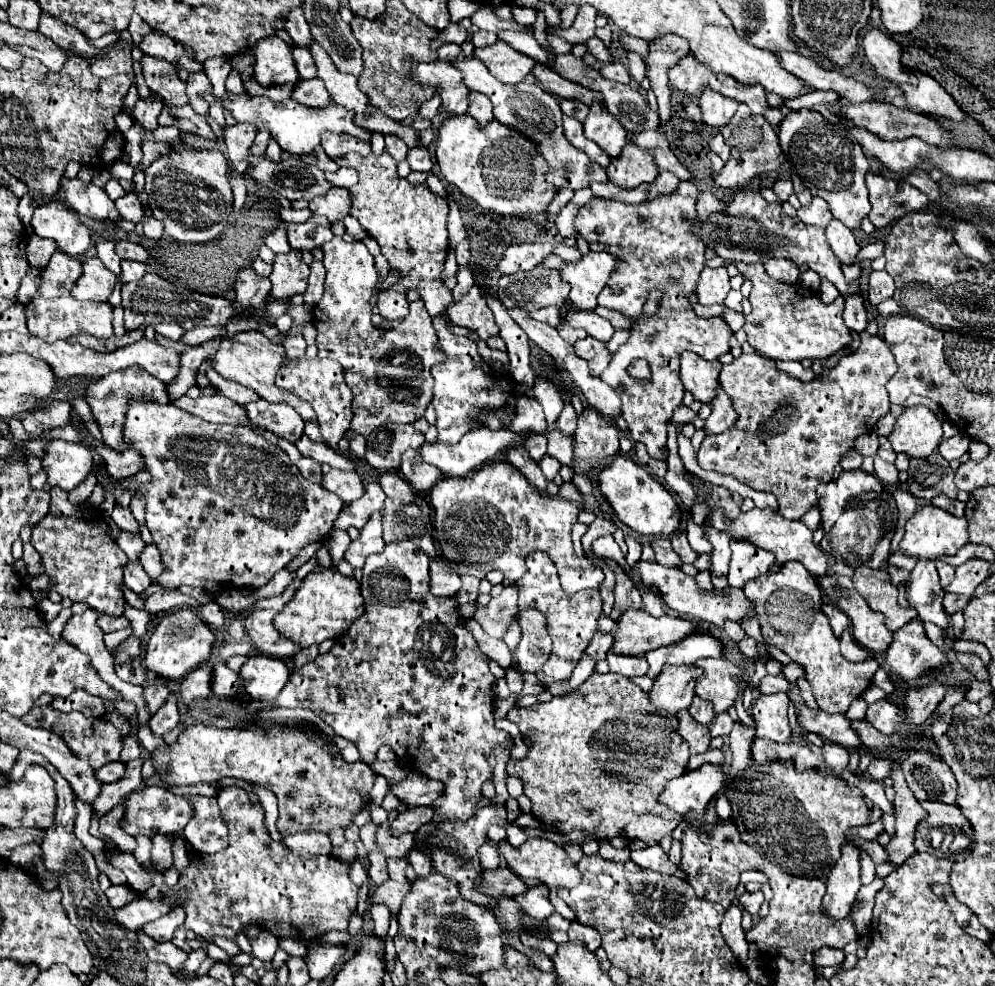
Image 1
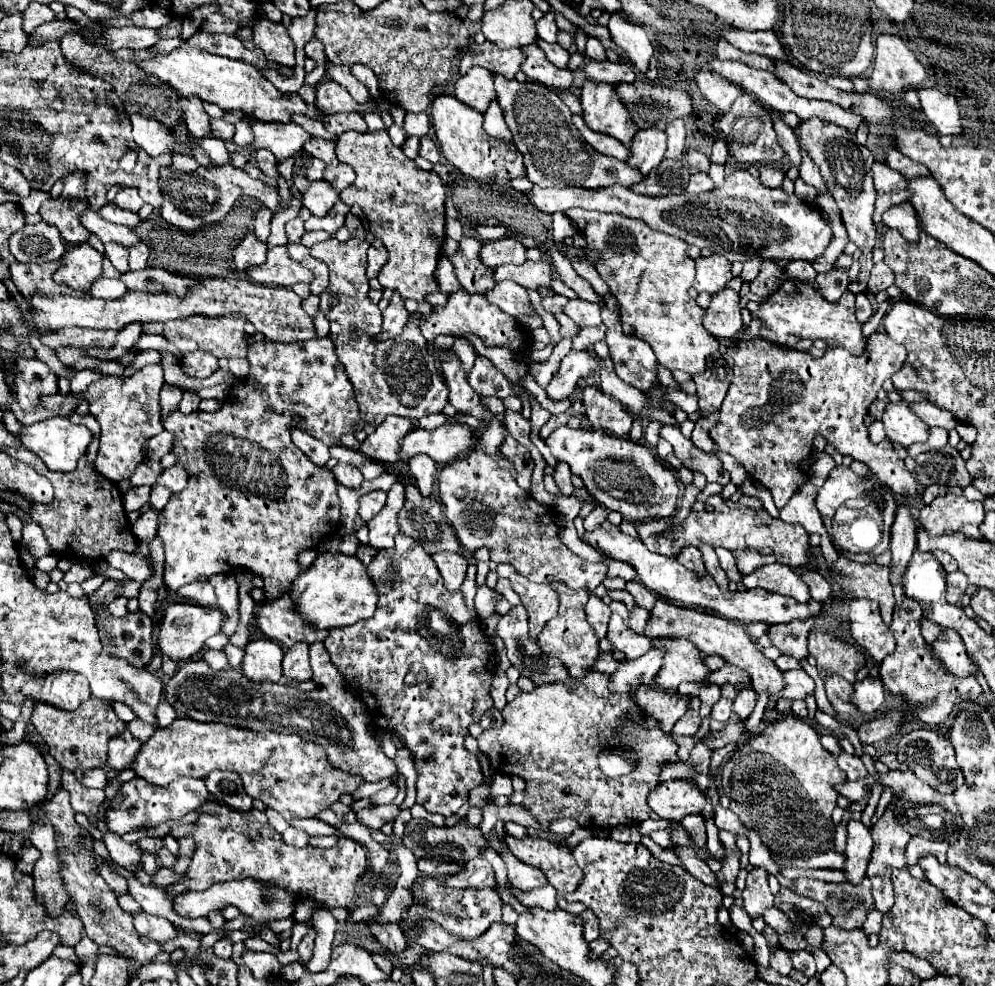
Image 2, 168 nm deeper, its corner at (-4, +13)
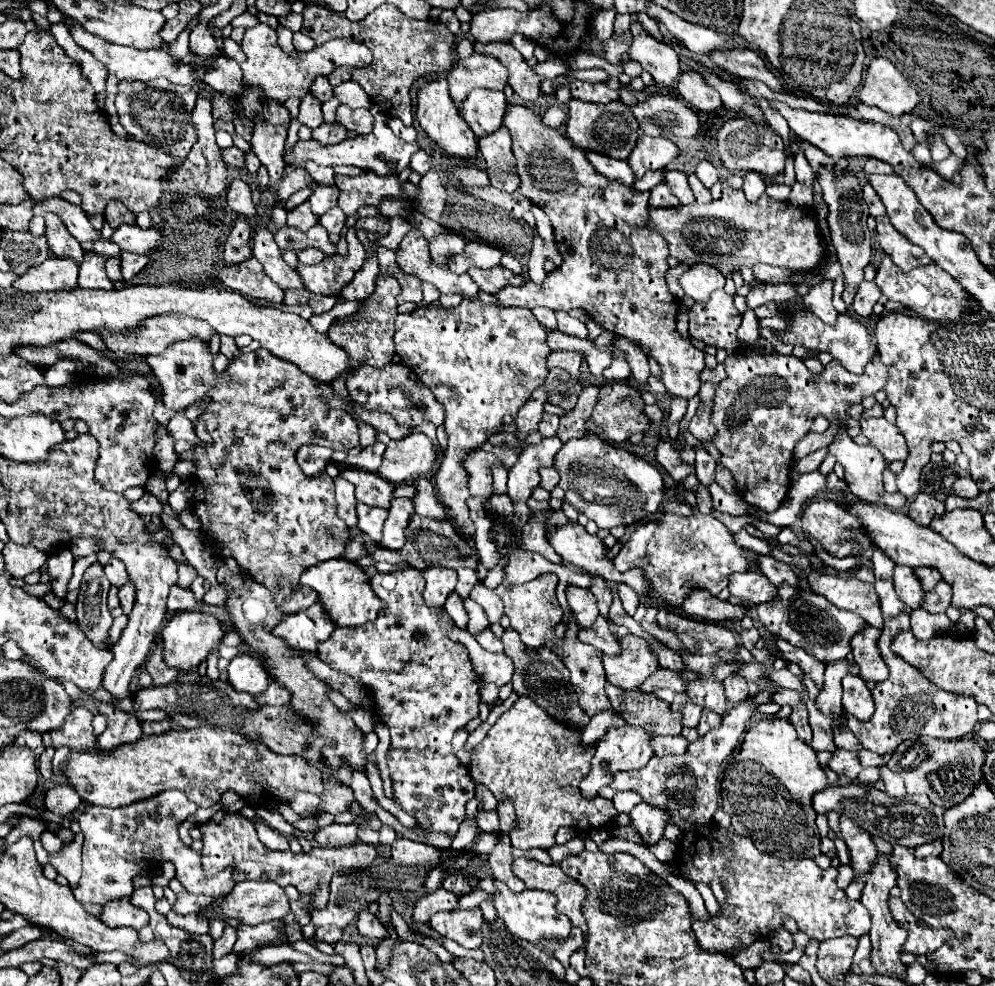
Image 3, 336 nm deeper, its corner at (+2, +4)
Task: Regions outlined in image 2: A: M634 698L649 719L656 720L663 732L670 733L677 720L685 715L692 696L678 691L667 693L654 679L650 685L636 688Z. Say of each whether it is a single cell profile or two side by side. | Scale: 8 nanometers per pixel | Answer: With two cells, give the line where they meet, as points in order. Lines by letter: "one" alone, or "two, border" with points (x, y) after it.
A: one

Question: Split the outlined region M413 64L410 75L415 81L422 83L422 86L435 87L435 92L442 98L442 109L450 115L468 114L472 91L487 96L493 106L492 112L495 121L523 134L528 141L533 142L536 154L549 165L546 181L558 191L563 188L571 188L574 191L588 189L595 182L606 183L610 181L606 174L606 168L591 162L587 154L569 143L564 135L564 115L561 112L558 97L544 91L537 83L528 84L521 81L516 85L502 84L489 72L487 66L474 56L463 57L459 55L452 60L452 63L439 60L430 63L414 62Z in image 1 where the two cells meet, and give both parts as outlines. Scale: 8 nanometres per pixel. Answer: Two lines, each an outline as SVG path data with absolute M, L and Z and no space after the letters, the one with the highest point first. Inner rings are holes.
M456 56L452 60L452 65L464 74L464 82L471 91L479 92L491 100L495 121L523 134L528 141L533 142L536 154L541 156L549 165L549 172L546 175L548 184L552 184L558 191L563 188L577 191L588 189L595 182L606 183L610 181L606 174L606 168L591 162L587 154L575 148L567 140L563 128L564 115L561 112L558 97L544 91L537 83L528 84L521 81L520 84L516 85L502 84L489 72L487 66L474 56Z
M442 60L425 63L414 62L410 75L422 86L435 87L442 98L442 109L450 115L462 116L470 109L471 90L464 82L464 74L452 63Z

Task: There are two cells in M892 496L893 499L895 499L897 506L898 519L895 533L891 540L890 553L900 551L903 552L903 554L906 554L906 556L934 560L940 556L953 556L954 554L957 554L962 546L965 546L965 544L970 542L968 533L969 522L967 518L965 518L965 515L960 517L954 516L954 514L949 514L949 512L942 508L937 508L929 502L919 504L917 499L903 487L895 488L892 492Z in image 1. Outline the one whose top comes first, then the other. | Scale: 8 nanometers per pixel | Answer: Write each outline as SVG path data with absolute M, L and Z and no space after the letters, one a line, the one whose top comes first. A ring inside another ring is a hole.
M903 487L895 488L892 492L892 496L897 506L898 519L895 533L891 540L890 553L900 551L899 544L901 539L903 539L903 535L905 535L905 524L908 522L909 518L912 517L912 514L915 514L915 511L917 511L919 507L917 499Z
M923 502L905 524L905 535L899 544L900 552L906 556L927 560L934 560L940 556L953 556L962 546L970 542L968 527L969 522L965 515L957 517L929 502Z

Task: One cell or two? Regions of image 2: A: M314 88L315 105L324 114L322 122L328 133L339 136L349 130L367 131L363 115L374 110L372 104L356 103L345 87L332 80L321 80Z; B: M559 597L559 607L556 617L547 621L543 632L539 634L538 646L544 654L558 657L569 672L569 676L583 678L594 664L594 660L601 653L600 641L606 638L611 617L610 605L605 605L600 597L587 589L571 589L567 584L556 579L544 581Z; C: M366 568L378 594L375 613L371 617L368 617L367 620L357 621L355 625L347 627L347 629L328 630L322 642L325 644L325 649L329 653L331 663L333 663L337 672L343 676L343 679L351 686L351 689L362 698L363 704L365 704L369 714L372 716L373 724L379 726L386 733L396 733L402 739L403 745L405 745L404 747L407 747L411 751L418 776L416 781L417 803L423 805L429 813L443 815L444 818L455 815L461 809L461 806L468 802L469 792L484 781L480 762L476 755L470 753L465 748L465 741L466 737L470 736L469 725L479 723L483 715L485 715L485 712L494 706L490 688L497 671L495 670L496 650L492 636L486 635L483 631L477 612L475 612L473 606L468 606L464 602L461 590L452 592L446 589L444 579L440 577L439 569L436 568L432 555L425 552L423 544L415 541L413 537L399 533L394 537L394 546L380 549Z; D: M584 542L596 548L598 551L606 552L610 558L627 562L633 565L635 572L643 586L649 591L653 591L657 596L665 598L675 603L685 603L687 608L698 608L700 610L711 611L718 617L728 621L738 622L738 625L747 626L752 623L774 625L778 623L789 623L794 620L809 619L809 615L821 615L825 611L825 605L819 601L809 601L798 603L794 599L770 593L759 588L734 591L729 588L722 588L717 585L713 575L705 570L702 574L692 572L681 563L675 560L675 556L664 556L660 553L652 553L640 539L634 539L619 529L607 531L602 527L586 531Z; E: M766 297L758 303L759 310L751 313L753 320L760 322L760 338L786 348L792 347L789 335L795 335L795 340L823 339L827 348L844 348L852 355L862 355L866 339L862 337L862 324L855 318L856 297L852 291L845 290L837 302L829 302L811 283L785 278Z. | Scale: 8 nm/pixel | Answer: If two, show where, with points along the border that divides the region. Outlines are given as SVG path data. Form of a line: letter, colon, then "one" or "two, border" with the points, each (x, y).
A: two, border (324, 114), (330, 115), (334, 112), (353, 111), (363, 114)
B: two, border (590, 592), (583, 609), (586, 622), (599, 641)
C: one
D: one
E: one

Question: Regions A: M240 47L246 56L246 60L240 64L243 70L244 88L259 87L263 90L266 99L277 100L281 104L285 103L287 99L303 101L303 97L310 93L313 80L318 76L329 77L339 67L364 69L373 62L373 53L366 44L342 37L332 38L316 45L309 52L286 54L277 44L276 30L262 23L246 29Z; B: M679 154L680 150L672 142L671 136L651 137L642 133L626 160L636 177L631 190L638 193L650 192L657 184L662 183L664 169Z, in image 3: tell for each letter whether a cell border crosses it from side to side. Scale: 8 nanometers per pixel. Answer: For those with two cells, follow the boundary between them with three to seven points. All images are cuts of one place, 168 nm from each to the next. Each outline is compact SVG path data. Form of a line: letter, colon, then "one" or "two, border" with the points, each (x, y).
A: one
B: two, border (663, 169), (650, 170), (636, 179)

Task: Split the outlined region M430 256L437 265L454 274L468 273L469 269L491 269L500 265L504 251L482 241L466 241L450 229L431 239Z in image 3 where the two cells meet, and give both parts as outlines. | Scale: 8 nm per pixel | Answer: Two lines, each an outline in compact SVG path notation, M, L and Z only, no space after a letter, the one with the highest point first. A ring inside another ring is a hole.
M445 229L440 235L437 235L436 238L431 239L429 245L430 256L437 265L448 268L447 260L449 254L463 251L466 244L466 238L462 238L460 234L455 234L455 232L450 229Z
M467 241L463 251L449 254L448 270L454 274L468 273L469 269L491 269L500 265L504 251L482 241Z

